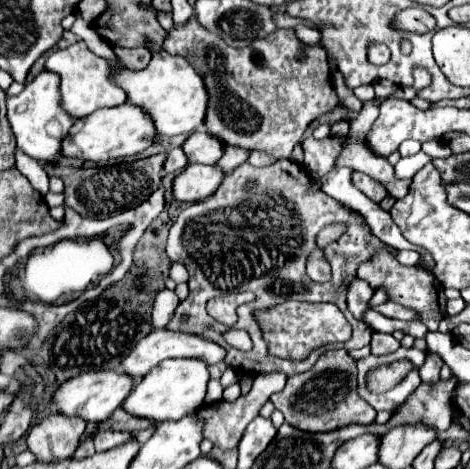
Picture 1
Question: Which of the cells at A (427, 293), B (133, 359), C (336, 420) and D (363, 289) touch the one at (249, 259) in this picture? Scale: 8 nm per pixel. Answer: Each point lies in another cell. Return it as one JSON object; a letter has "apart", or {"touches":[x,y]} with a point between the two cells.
{"A":{"touches":[368,258]},"B":{"touches":[200,337]},"C":{"touches":[306,370]},"D":{"touches":[345,300]}}

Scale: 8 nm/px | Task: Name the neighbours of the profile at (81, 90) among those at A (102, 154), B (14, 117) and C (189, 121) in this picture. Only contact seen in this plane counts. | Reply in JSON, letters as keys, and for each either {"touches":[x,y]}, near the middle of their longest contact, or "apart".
{"A":{"touches":[99,109]},"B":{"touches":[59,93]},"C":{"touches":[108,66]}}

